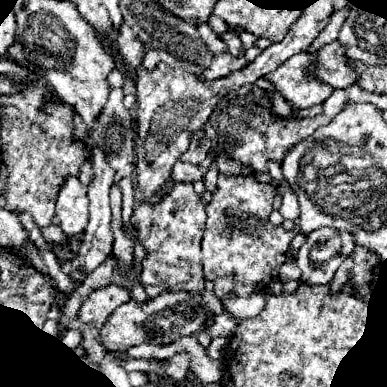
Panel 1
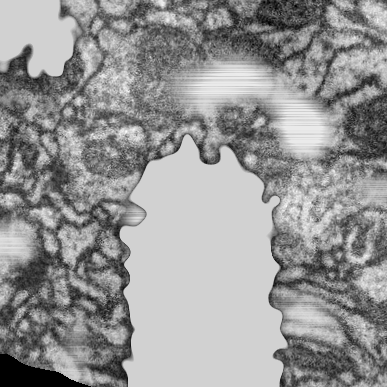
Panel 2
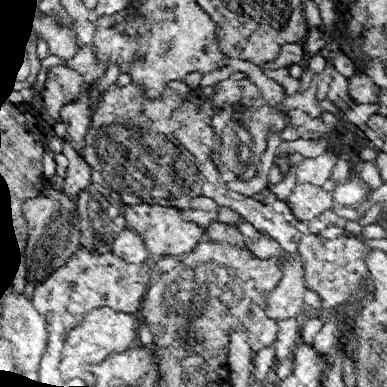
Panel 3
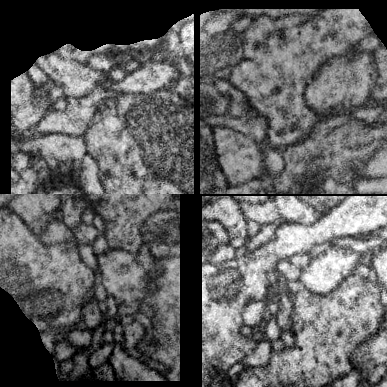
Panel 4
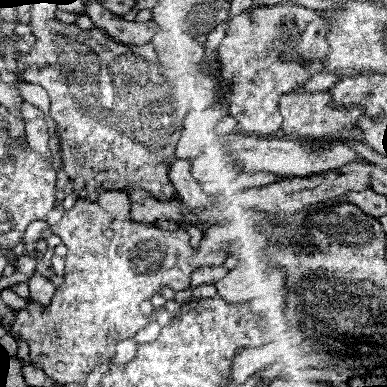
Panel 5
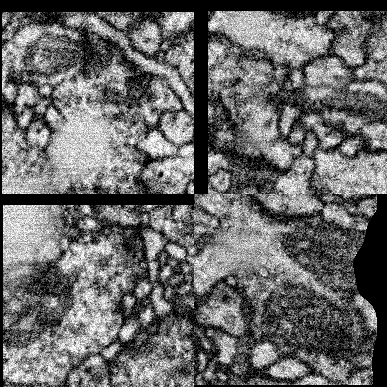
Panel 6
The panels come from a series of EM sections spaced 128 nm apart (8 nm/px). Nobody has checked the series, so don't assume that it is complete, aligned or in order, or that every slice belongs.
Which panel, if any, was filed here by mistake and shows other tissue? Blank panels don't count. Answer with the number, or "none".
none

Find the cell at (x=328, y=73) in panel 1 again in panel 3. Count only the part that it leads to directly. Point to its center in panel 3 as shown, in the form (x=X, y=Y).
(x=62, y=45)

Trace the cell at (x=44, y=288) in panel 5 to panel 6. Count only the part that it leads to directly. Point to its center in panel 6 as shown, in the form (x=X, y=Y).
(x=48, y=253)

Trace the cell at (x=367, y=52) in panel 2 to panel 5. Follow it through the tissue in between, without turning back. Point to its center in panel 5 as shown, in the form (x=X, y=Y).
(x=308, y=115)

